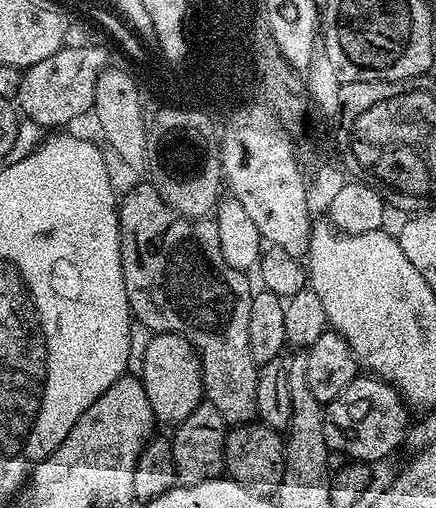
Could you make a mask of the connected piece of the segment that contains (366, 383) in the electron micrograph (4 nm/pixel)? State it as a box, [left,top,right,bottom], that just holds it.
[324,375,409,464]

